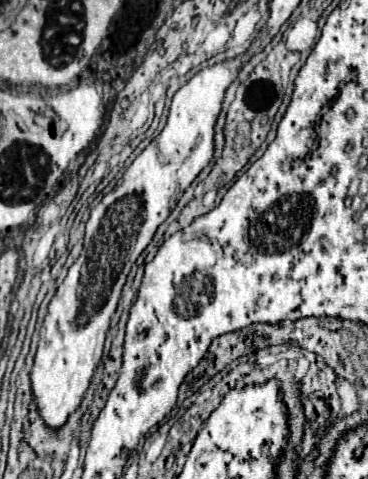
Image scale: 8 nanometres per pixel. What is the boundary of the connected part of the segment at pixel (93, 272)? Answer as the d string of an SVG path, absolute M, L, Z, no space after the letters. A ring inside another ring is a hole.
M223 61L195 73L173 95L169 119L159 137L135 157L117 187L91 209L83 253L71 265L63 285L49 303L31 373L39 413L51 429L61 427L81 405L93 369L101 359L109 321L133 263L151 243L157 227L171 215L185 189L213 159L215 123L221 113L225 89L237 79L237 73L239 67L233 61Z

